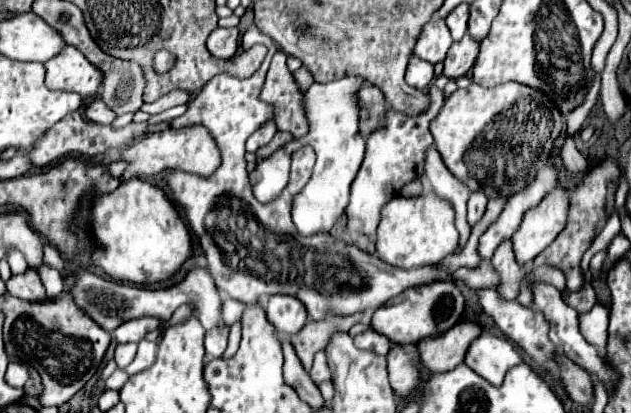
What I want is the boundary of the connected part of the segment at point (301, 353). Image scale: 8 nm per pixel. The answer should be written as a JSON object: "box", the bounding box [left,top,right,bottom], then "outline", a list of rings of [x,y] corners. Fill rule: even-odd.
{"box":[291,311,363,371],"outline":[[[363,311],[355,313],[355,315],[339,315],[339,317],[331,317],[331,319],[323,319],[323,321],[309,321],[299,333],[291,335],[291,343],[295,347],[297,357],[301,359],[305,371],[311,369],[313,357],[317,351],[323,351],[331,333],[335,331],[349,331],[349,327],[353,327],[357,321],[363,319]]]}

